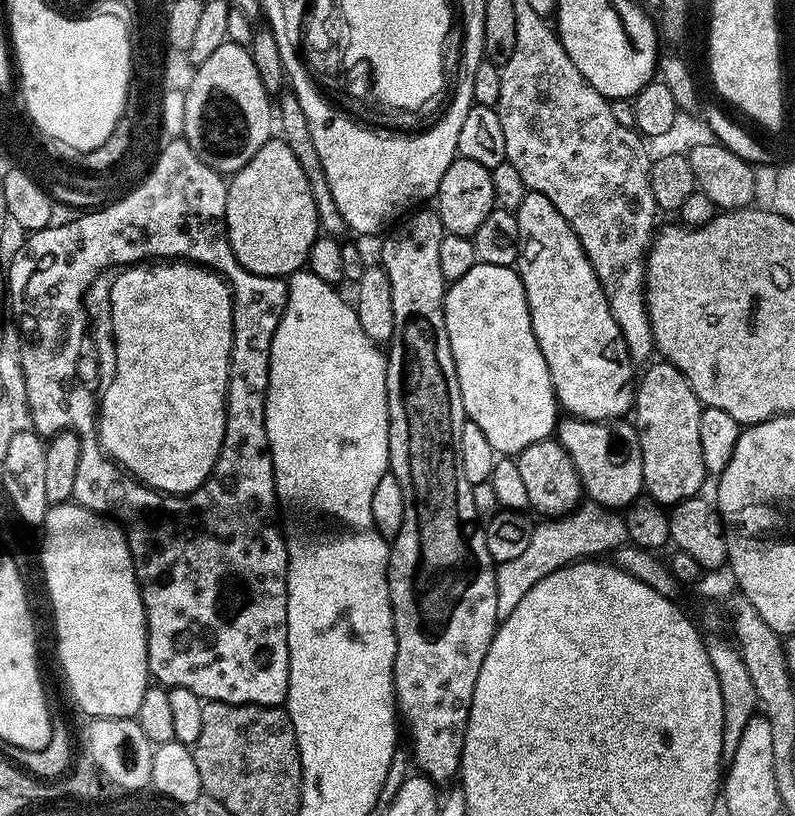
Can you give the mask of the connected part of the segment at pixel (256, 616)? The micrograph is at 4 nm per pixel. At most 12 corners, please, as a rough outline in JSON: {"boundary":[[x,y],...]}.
{"boundary":[[80,437],[72,500],[124,529],[148,671],[288,698],[269,456],[158,492]]}

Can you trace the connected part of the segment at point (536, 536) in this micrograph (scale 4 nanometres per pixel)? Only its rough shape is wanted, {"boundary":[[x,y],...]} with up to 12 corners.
{"boundary":[[599,506],[545,519],[496,564],[498,617],[546,574],[629,543]]}

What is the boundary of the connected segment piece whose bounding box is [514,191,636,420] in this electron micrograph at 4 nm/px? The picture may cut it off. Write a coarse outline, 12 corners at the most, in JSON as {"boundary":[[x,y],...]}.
{"boundary":[[529,191],[518,271],[557,403],[633,409],[636,372],[566,218]]}

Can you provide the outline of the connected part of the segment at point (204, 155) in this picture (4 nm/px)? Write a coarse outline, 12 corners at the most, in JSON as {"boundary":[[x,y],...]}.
{"boundary":[[225,42],[185,87],[184,142],[232,176],[274,134],[245,45]]}

